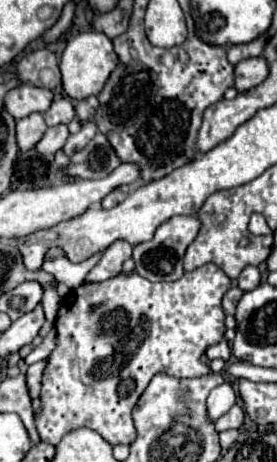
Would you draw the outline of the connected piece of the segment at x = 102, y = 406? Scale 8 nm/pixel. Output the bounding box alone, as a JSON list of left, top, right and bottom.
[36,264,230,446]

